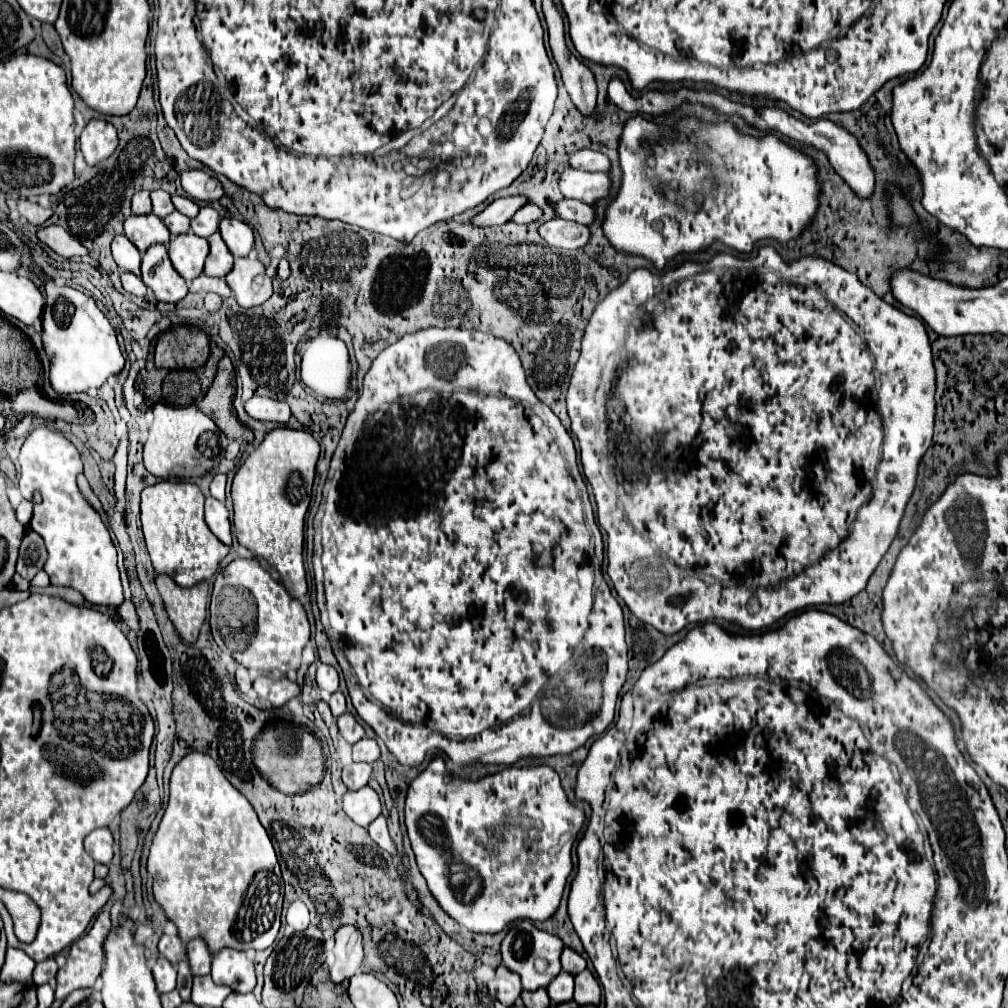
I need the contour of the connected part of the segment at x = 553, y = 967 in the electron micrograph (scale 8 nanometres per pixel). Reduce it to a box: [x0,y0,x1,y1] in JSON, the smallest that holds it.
[501,921,563,991]

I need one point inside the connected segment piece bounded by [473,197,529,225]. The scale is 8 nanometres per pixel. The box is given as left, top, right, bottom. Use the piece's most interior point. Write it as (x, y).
(501, 210)

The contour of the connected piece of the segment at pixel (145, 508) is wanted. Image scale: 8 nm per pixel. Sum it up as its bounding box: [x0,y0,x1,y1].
[141,481,229,587]

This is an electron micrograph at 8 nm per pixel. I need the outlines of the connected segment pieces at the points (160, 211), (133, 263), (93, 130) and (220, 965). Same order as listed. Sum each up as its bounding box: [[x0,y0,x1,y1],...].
[[151,191,175,219],[111,235,141,277],[79,119,117,165],[211,949,255,993]]

